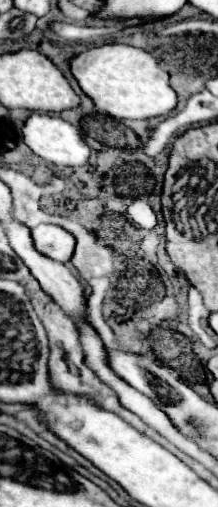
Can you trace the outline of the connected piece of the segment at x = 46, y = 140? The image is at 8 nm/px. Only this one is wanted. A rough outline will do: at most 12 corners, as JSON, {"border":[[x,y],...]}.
{"border":[[31,114],[25,144],[45,162],[85,166],[81,130],[59,116]]}

